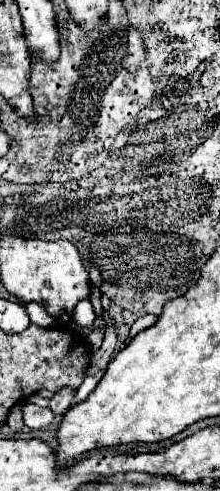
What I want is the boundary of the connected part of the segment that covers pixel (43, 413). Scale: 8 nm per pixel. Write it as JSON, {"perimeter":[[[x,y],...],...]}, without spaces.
{"perimeter":[[[26,402],[24,406],[24,424],[32,430],[40,430],[40,428],[46,428],[52,420],[54,420],[54,414],[50,408],[40,408],[32,402]]]}

